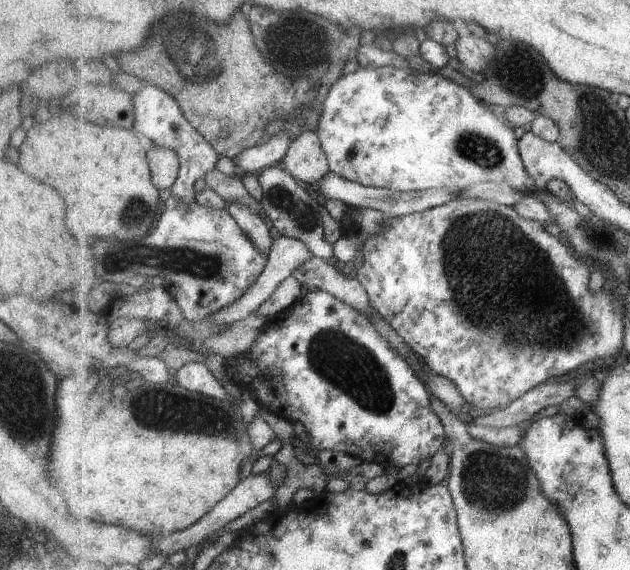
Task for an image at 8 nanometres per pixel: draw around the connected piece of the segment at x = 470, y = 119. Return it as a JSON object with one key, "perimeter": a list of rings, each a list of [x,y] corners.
{"perimeter":[[[398,61],[394,65],[385,65],[379,68],[359,68],[353,73],[345,74],[329,90],[327,100],[318,106],[322,108],[321,118],[319,118],[319,128],[316,132],[321,137],[321,142],[328,154],[330,162],[330,170],[337,176],[346,178],[347,180],[362,184],[366,187],[387,187],[397,191],[422,191],[437,190],[438,188],[467,189],[475,186],[480,182],[507,182],[509,186],[513,186],[515,190],[531,190],[534,188],[535,180],[529,176],[527,168],[523,162],[520,153],[520,138],[515,136],[515,126],[506,118],[506,115],[497,116],[493,112],[493,105],[485,103],[473,96],[469,88],[459,86],[457,82],[453,82],[449,78],[445,78],[443,74],[439,74],[438,70],[428,72],[416,71],[410,66]]]}

